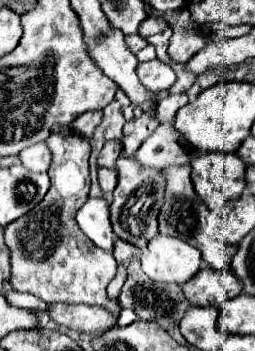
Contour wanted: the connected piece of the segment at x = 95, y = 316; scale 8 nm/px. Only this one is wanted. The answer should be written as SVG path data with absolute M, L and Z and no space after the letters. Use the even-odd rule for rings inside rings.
M51 304L49 316L57 324L83 334L103 334L105 330L117 326L117 318L111 312L87 304Z

